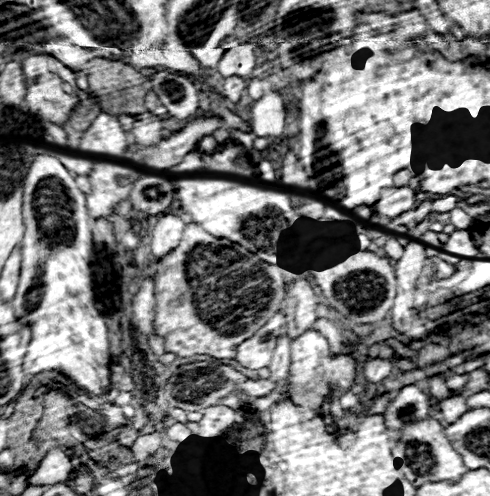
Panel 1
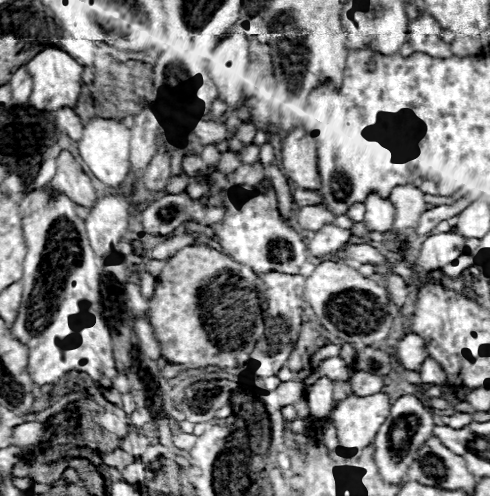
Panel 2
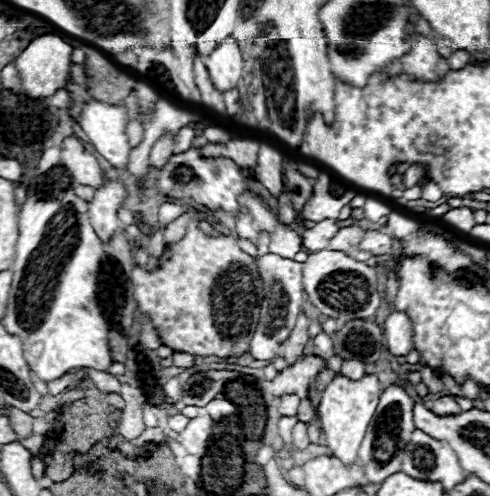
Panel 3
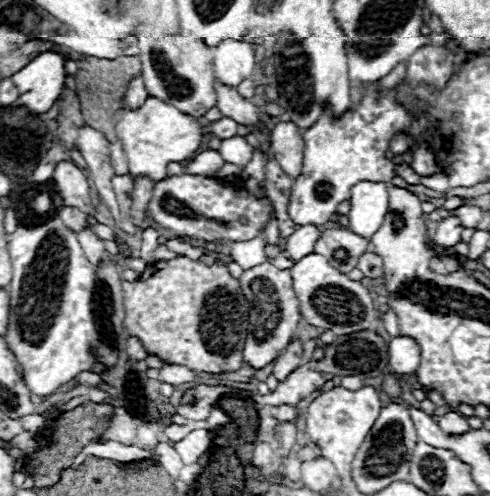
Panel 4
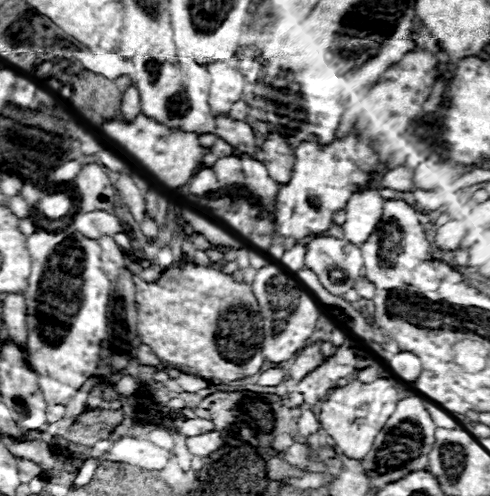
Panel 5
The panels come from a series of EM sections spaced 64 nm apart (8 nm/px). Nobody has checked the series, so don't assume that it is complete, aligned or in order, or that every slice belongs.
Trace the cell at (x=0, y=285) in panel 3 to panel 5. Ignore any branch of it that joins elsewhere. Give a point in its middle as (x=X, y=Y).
(x=15, y=309)

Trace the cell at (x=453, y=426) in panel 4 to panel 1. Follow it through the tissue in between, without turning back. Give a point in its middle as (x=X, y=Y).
(x=451, y=409)

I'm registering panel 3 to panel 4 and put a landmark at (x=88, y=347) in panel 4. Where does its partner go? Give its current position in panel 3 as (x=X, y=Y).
(x=93, y=338)

